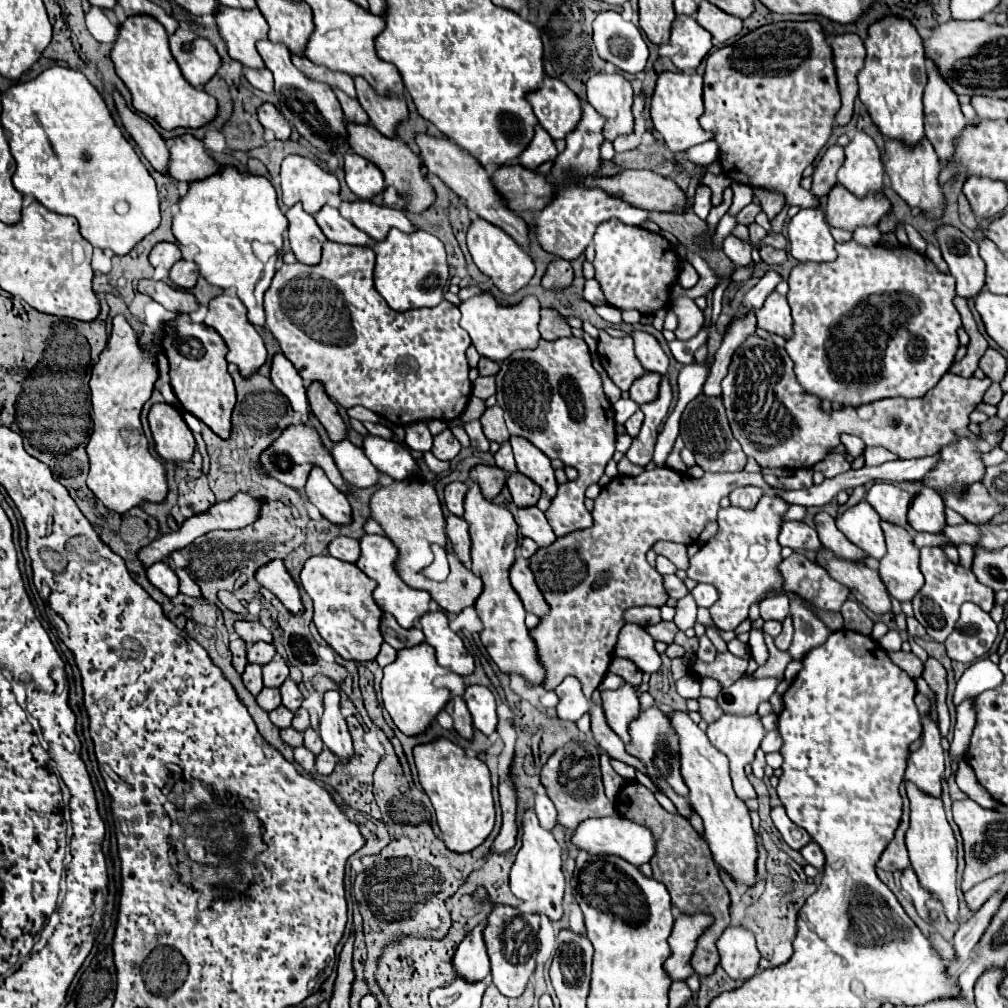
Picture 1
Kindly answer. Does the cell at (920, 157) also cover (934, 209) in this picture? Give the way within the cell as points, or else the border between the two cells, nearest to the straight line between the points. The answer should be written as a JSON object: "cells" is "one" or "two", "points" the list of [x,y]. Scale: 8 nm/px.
{"cells":"one","points":[[927,171]]}

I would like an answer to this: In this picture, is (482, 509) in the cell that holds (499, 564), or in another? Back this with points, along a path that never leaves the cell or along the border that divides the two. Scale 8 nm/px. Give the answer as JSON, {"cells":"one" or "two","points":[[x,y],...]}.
{"cells":"one","points":[[484,535]]}

